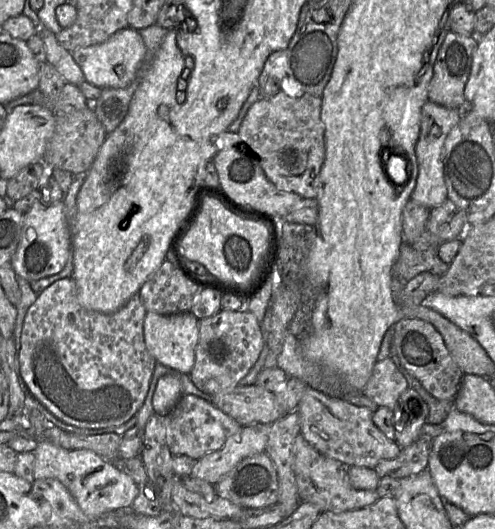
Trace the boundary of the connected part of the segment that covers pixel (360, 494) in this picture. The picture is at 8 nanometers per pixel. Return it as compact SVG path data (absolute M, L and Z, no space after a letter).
M299 434L292 448L293 469L301 502L316 505L322 512L341 513L373 504L379 497L376 490L359 490L352 487L347 467L339 461L322 455Z

